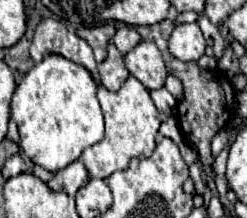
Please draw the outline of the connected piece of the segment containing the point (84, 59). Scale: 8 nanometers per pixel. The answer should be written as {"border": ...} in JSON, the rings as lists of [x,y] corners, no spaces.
{"border":[[[46,18],[36,26],[30,54],[34,62],[40,62],[48,54],[62,54],[64,58],[84,66],[92,74],[92,78],[98,82],[98,68],[96,68],[92,48],[88,46],[86,40],[70,32],[60,20]]]}

